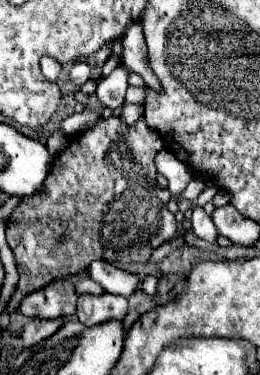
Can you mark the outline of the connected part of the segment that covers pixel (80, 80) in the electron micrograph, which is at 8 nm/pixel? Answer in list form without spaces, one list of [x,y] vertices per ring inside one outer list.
[[[85,61],[75,63],[73,69],[71,69],[69,79],[71,79],[75,85],[83,85],[83,83],[89,81],[89,77],[91,77],[91,69],[93,69],[93,67],[91,67],[89,63],[85,63]]]

